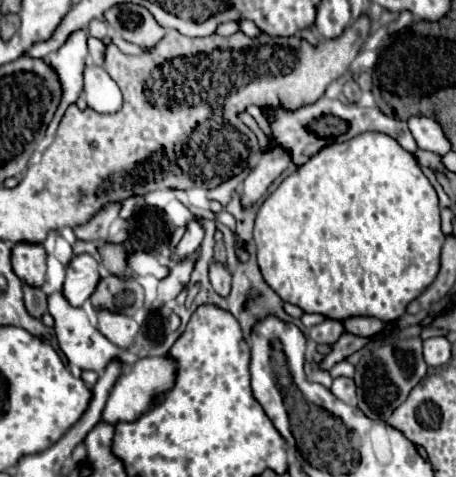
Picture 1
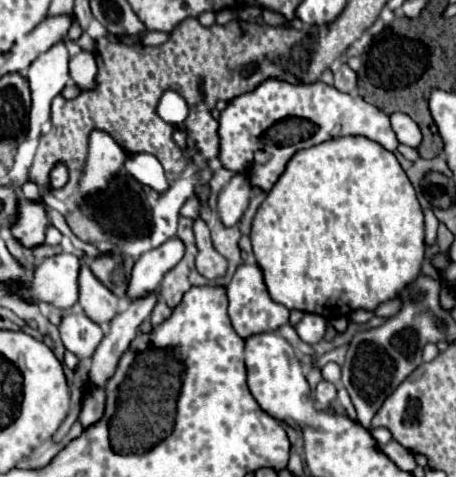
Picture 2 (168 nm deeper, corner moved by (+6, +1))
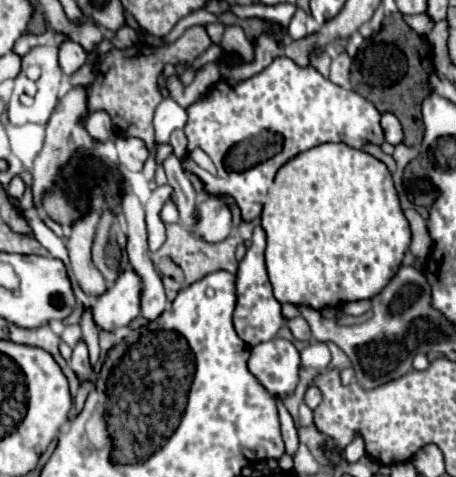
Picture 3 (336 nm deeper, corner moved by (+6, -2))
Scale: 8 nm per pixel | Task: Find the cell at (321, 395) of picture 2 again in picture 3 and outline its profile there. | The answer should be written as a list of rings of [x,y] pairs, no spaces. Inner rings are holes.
[[[309,386],[307,392],[305,392],[305,404],[307,404],[311,410],[315,410],[315,408],[319,406],[319,402],[321,402],[321,390],[319,390],[317,386]]]

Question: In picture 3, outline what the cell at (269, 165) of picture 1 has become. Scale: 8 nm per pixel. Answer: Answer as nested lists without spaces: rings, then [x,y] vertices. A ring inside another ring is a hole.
[[[207,196],[205,200],[201,200],[197,210],[199,210],[199,222],[193,228],[195,234],[199,232],[203,240],[215,240],[215,242],[221,242],[229,236],[233,226],[231,212],[217,196]]]

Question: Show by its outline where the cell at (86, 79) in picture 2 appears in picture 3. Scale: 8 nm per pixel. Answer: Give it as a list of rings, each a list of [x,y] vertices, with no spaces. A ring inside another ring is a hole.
[[[73,40],[63,42],[59,46],[59,64],[65,74],[77,72],[85,64],[85,50],[81,48],[81,44],[77,44]]]

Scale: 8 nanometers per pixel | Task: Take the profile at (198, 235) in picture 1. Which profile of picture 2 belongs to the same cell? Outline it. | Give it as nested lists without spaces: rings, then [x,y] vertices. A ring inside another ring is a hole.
[[[173,237],[161,247],[151,249],[145,255],[141,255],[135,261],[133,271],[131,271],[131,279],[127,285],[127,297],[135,301],[135,299],[151,295],[161,283],[163,275],[181,261],[183,251],[185,251],[185,245],[177,237]]]

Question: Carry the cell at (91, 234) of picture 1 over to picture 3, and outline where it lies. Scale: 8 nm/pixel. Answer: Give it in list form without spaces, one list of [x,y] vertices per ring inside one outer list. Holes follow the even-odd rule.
[[[93,112],[93,116],[89,116],[85,128],[95,142],[111,140],[111,120],[109,120],[109,116],[105,116],[105,112]]]

